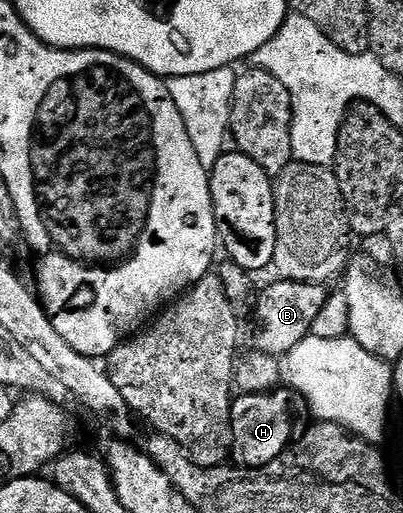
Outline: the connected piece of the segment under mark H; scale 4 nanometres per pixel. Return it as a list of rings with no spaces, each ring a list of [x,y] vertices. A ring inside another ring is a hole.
[[[278,387],[269,393],[239,394],[231,407],[233,462],[249,469],[267,467],[291,446],[294,436],[305,432],[308,412],[308,402],[290,387]]]

